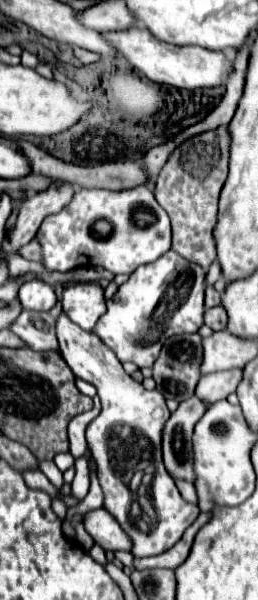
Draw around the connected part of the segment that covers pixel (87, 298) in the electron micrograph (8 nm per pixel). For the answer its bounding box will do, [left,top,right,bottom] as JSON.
[61,282,105,332]

